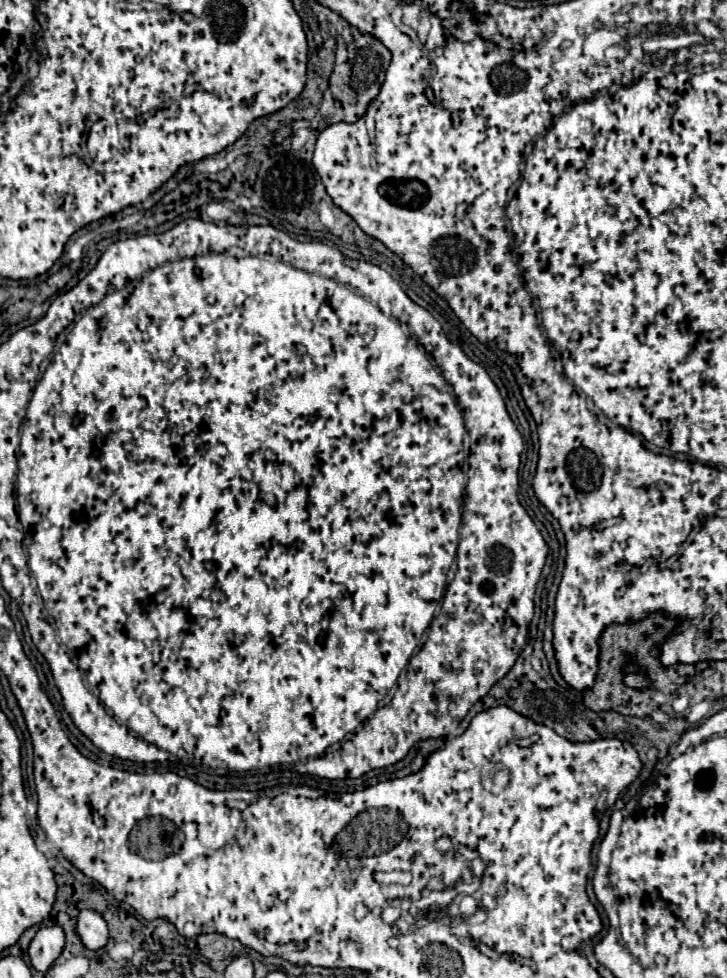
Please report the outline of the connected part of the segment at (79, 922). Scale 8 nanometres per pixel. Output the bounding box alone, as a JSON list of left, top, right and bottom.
[76,909,108,949]

